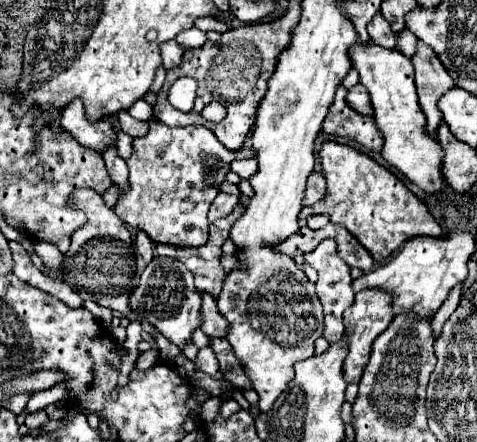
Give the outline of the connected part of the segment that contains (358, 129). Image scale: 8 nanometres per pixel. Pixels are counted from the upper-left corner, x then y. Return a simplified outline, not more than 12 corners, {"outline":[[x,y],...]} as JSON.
{"outline":[[339,86],[323,122],[323,134],[351,138],[381,152],[383,136],[375,120],[347,108]]}

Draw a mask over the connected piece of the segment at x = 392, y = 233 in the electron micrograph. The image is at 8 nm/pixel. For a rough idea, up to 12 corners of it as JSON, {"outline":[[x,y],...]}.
{"outline":[[323,142],[313,204],[377,262],[445,236],[395,174]]}

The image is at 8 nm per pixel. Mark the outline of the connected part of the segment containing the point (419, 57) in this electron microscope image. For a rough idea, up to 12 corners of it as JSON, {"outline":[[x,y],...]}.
{"outline":[[419,42],[411,58],[427,132],[443,120],[437,102],[455,80],[433,50]]}

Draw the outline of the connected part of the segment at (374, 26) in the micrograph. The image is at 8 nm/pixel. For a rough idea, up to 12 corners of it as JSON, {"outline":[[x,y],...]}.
{"outline":[[377,14],[367,26],[375,44],[395,50],[395,36],[383,16]]}

